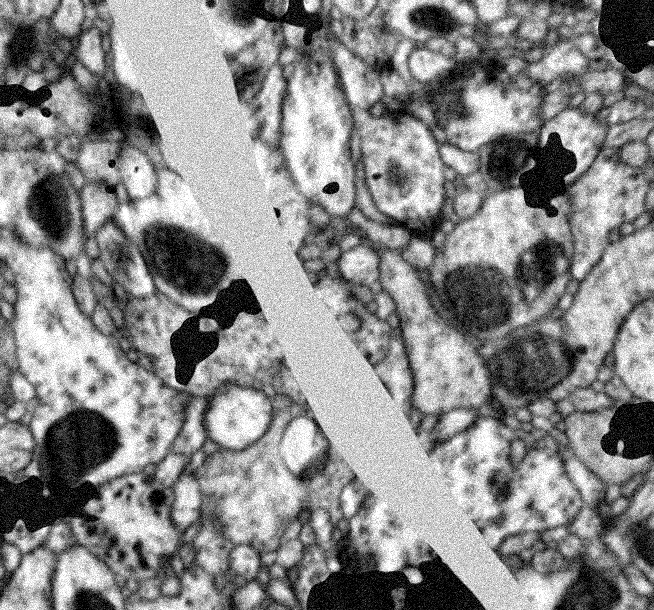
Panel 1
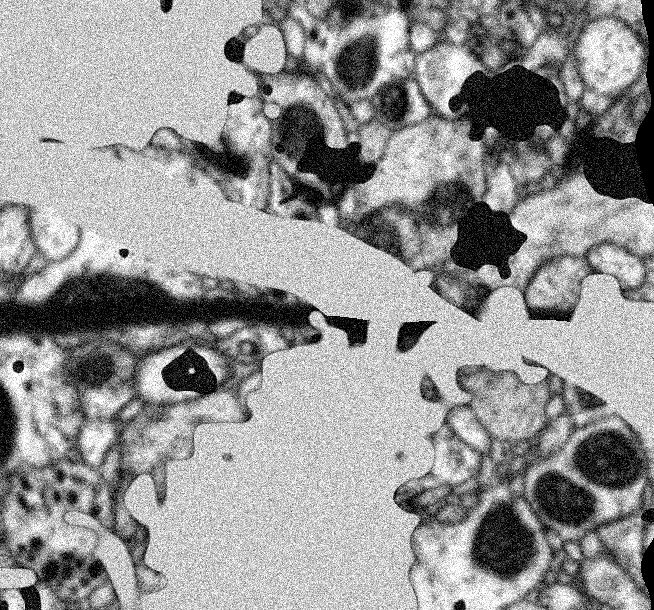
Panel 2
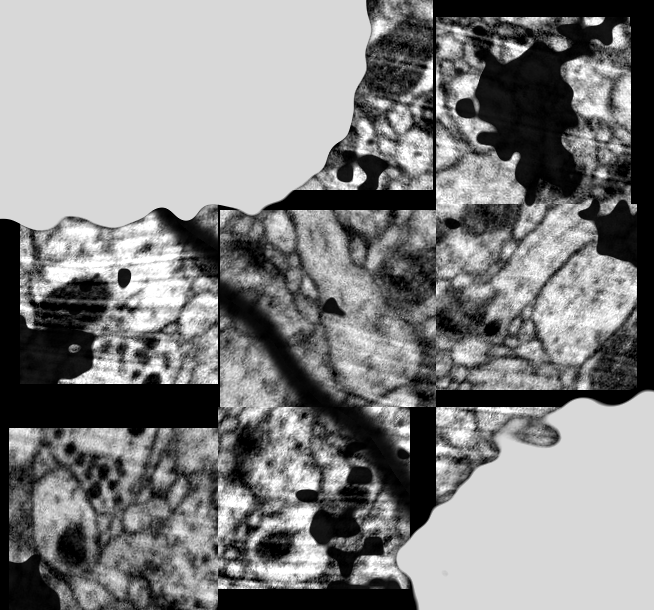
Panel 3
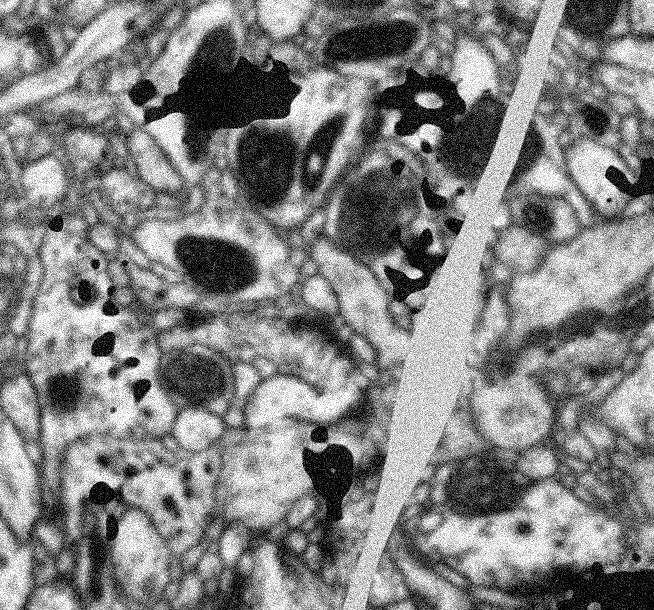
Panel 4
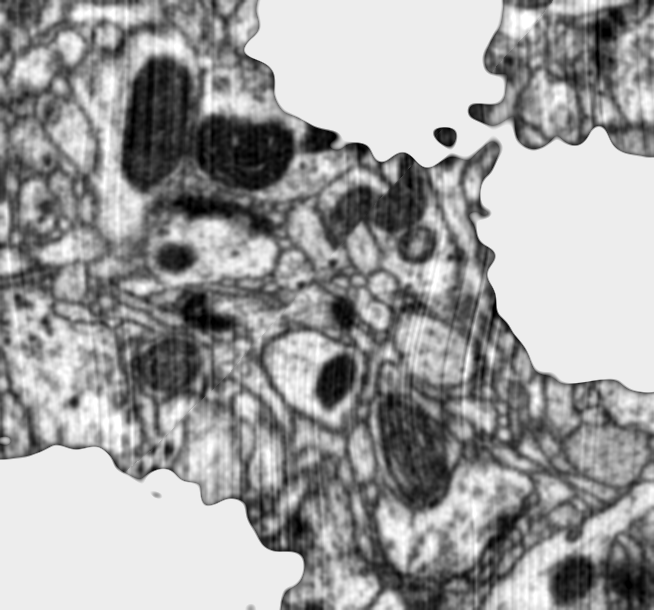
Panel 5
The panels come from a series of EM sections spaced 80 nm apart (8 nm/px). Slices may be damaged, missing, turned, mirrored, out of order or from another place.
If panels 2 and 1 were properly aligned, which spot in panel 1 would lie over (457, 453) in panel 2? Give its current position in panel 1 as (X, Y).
(559, 487)

